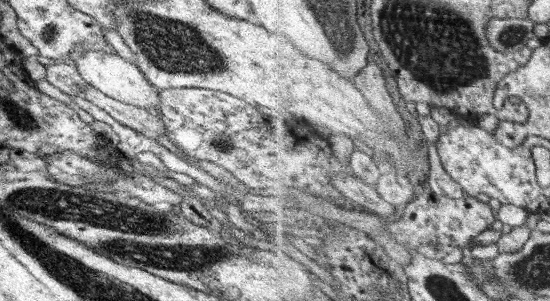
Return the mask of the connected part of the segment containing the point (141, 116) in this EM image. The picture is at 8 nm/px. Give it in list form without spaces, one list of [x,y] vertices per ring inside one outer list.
[[[84,86],[81,97],[96,105],[110,115],[114,122],[124,125],[147,139],[157,140],[166,136],[164,124],[160,122],[159,116],[151,115],[145,109],[130,104],[122,103],[117,99],[112,99],[104,95],[101,91],[92,86]]]

